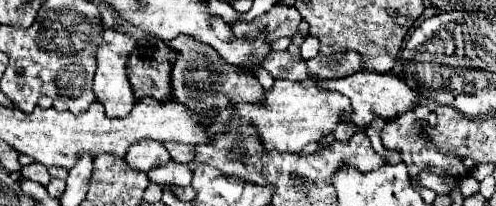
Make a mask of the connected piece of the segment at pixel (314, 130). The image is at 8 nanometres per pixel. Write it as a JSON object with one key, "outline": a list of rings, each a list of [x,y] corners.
{"outline":[[[275,79],[271,91],[265,93],[263,103],[233,103],[229,105],[233,113],[239,113],[241,127],[255,127],[265,151],[291,151],[299,153],[307,143],[319,141],[319,137],[333,133],[339,115],[351,111],[349,97],[333,91],[319,89],[315,81],[287,81]]]}

